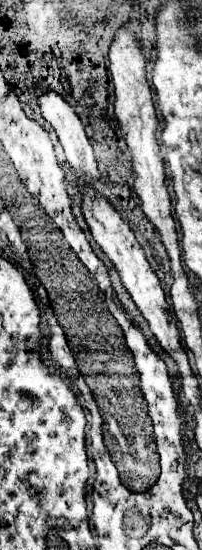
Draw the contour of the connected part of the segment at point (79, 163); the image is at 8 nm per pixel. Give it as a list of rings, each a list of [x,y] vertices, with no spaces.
[[[46,91],[38,97],[42,117],[52,125],[58,135],[58,141],[64,147],[66,161],[80,171],[86,171],[90,177],[100,177],[96,169],[94,149],[90,139],[84,133],[84,125],[74,109],[58,95],[56,91]]]

